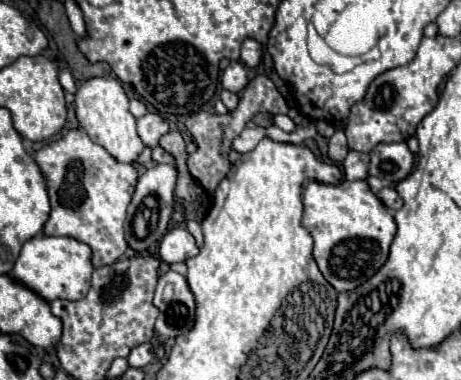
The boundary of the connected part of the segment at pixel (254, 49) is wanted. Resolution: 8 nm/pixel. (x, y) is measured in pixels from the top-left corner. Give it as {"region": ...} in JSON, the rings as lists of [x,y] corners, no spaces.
{"region":[[[246,39],[242,43],[242,57],[240,61],[246,65],[246,67],[256,67],[260,63],[260,57],[262,57],[262,51],[260,51],[260,43],[254,41],[254,39]]]}

